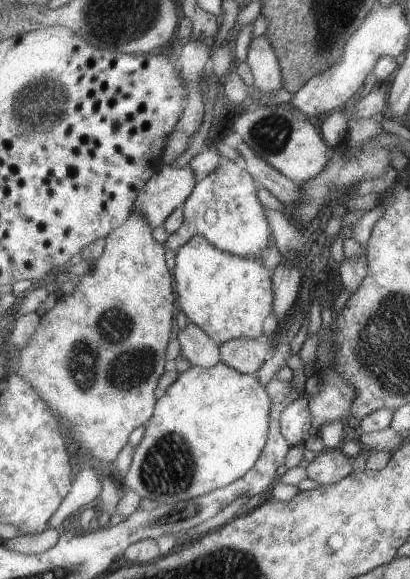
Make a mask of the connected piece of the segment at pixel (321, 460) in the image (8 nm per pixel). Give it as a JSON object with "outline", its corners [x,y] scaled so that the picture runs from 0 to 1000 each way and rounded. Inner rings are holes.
{"outline":[[[795,775],[751,803],[749,824],[778,836],[815,836],[863,813],[866,789],[841,786],[832,775]]]}

